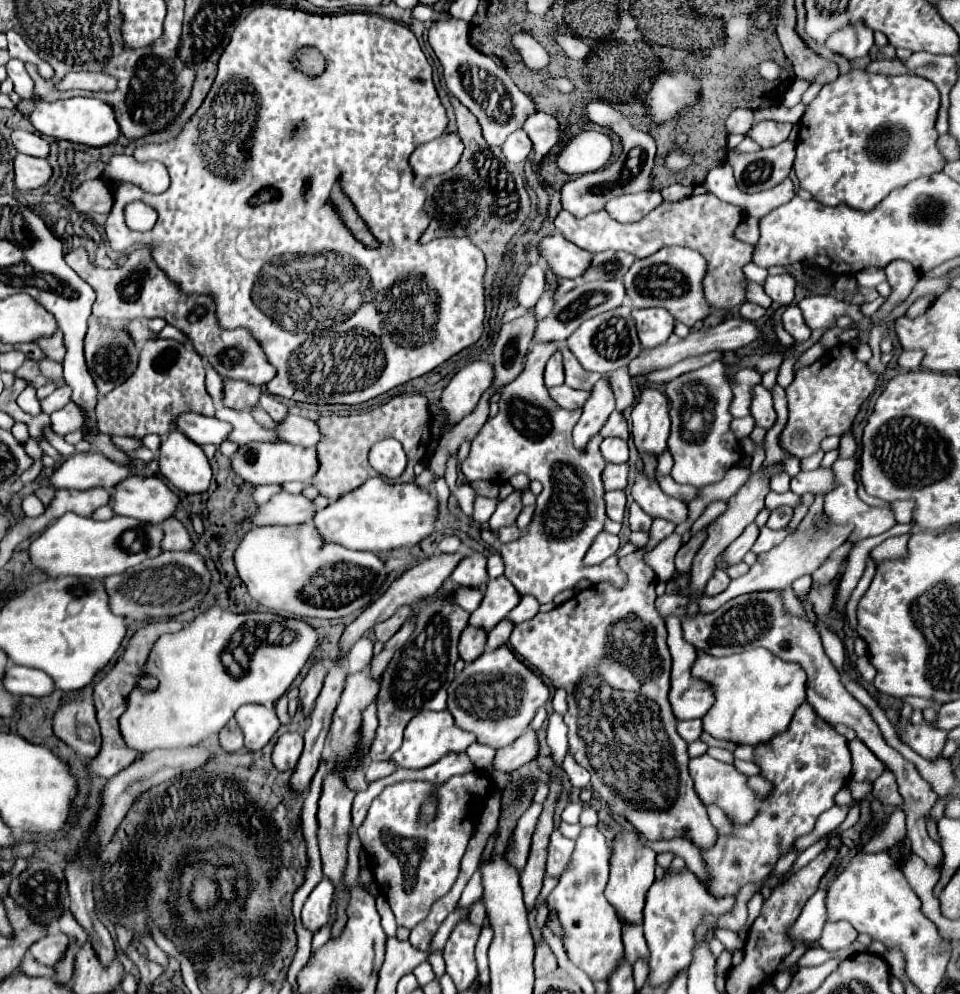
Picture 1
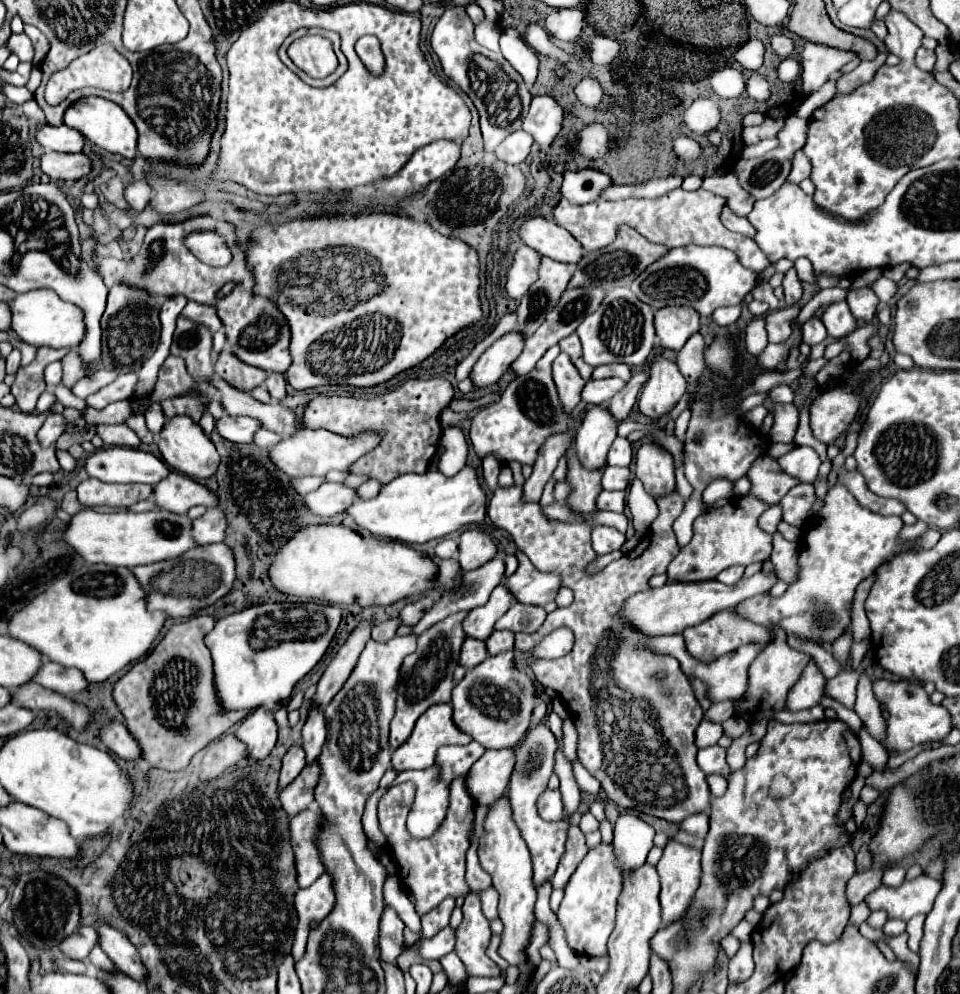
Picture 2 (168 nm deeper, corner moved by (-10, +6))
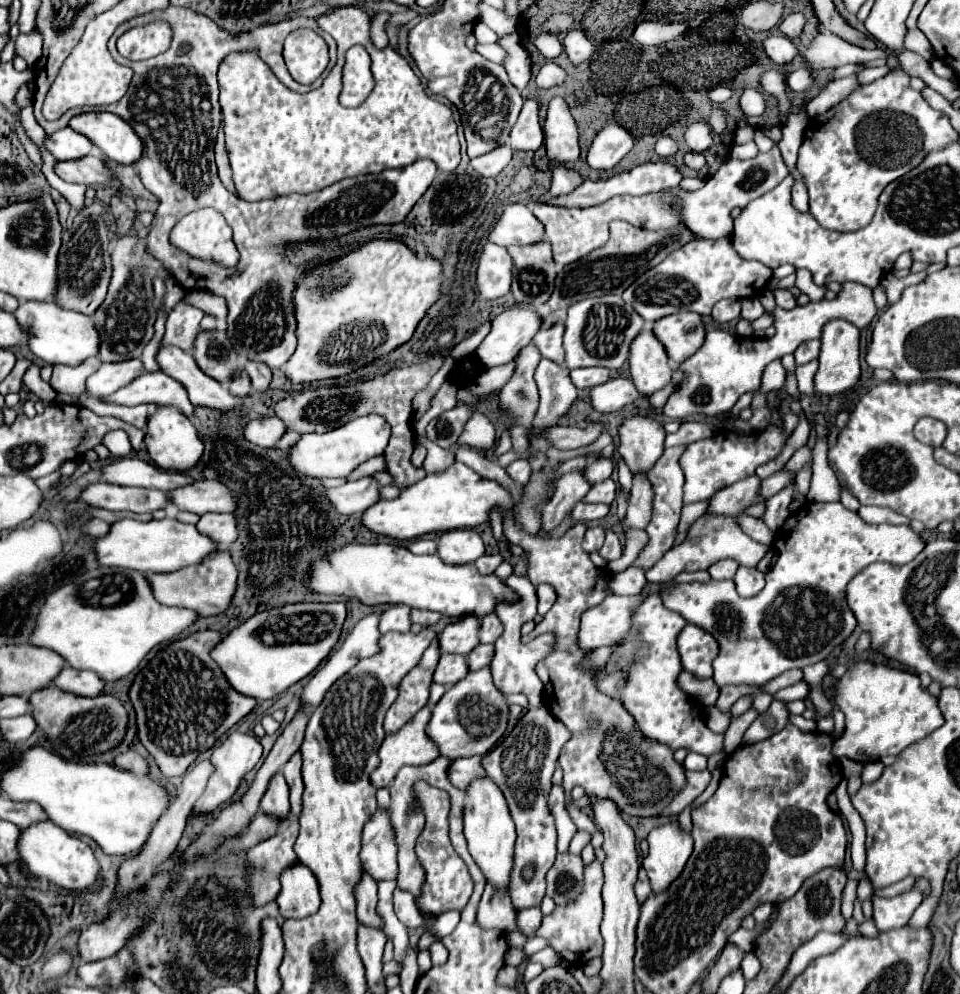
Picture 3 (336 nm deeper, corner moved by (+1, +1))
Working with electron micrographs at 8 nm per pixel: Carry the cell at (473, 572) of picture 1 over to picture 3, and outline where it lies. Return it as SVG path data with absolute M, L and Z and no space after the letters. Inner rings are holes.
M473 528L451 530L441 536L437 554L445 564L463 566L463 564L473 564L479 556L483 556L485 546L481 536Z

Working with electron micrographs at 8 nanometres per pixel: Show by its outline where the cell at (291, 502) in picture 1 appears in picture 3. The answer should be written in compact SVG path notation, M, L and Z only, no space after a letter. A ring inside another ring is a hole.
M373 478L345 482L339 488L325 490L325 498L339 514L361 514L379 500L379 484Z

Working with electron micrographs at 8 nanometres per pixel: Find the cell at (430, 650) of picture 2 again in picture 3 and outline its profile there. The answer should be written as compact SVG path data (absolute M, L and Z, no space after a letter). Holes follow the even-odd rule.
M435 636L431 646L425 650L419 664L401 680L399 696L391 704L385 718L385 734L395 734L403 724L407 724L427 702L429 702L429 686L433 682L433 672L441 658L439 638Z

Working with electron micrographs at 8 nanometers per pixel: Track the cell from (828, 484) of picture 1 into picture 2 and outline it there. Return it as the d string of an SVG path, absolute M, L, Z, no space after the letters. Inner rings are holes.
M762 455L754 461L752 469L748 471L750 479L750 491L748 495L754 495L756 499L762 499L768 505L776 505L782 501L782 497L798 485L798 481L790 475L786 475L778 461L772 459L770 455Z

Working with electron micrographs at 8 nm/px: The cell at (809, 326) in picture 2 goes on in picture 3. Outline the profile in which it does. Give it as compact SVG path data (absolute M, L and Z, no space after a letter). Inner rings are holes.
M807 340L807 342L799 344L799 348L795 350L797 364L805 364L805 362L817 358L819 356L819 344L821 344L819 340Z

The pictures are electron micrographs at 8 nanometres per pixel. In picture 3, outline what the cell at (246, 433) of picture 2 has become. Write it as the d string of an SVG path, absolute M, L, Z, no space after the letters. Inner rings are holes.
M277 416L251 420L241 428L243 438L255 446L261 446L261 448L271 448L281 438L283 432L285 432L283 422Z

